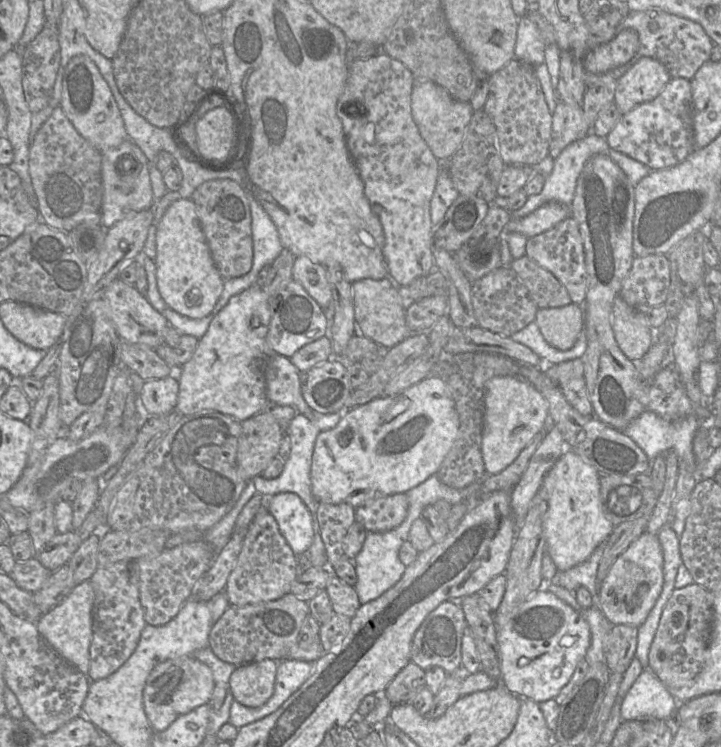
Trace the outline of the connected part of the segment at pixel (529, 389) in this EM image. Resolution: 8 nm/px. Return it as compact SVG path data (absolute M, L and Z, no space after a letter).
M514 376L491 378L484 386L482 457L487 474L495 475L507 468L544 428L548 415L548 402L525 379Z

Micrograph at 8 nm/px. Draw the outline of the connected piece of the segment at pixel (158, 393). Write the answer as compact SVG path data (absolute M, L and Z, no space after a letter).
M177 374L145 380L139 395L150 416L162 416L176 409L179 393Z

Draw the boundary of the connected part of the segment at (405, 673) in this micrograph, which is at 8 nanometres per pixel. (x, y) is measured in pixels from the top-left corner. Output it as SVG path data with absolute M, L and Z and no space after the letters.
M409 662L389 683L385 694L393 706L411 703L424 686L426 686L425 670L414 662Z

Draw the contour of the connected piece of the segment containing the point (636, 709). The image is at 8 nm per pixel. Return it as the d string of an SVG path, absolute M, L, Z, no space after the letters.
M643 669L621 706L622 720L676 722L679 702L650 669Z

